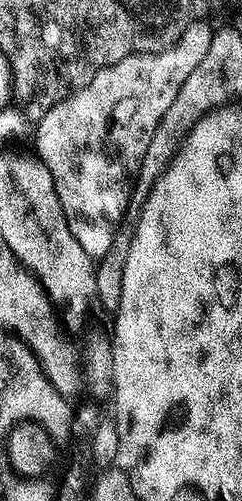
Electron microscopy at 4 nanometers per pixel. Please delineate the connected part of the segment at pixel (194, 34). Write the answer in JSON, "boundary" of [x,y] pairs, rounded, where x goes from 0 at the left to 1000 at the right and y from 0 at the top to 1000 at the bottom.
{"boundary":[[[860,42],[785,46],[785,54],[769,54],[769,62],[752,62],[740,78],[694,98],[674,98],[649,106],[558,106],[537,110],[521,118],[504,118],[488,126],[405,142],[405,150],[388,150],[388,158],[372,158],[372,166],[355,166],[355,174],[339,174],[322,184],[264,196],[256,202],[236,202],[223,210],[194,212],[169,224],[182,228],[169,230],[165,244],[140,250],[140,265],[149,257],[153,305],[145,311],[165,327],[198,335],[215,351],[215,363],[231,369],[231,389],[248,399],[248,411],[264,415],[264,427],[281,433],[289,469],[306,469],[306,477],[322,477],[322,485],[339,491],[339,501],[355,501],[355,509],[372,509],[388,517],[413,517],[413,513],[438,511],[442,505],[459,507],[467,503],[463,487],[479,475],[479,463],[496,459],[496,443],[512,439],[512,423],[529,419],[529,399],[545,387],[562,345],[587,325],[587,309],[603,309],[603,293],[620,293],[620,277],[636,277],[636,261],[653,261],[653,246],[669,246],[669,230],[686,230],[686,220],[702,214],[702,206],[719,206],[719,190],[736,190],[736,182],[752,182],[752,166],[769,166],[769,156],[847,116],[884,64],[880,52],[868,52],[872,48]]]}

